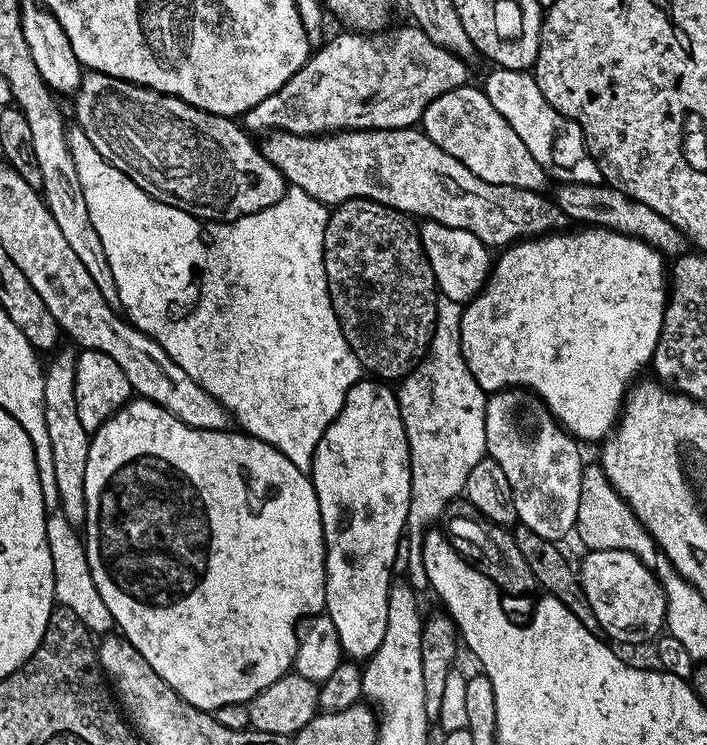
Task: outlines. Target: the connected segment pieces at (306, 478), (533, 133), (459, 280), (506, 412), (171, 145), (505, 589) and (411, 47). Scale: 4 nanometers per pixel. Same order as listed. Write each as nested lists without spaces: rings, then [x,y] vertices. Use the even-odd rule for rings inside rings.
[[[133,398],[119,408],[88,441],[90,458],[86,458],[86,518],[82,539],[94,586],[110,610],[112,623],[150,662],[150,666],[190,706],[215,710],[231,704],[253,700],[278,678],[289,675],[296,663],[298,628],[296,623],[305,616],[320,614],[324,606],[324,527],[318,510],[318,498],[309,473],[298,470],[286,454],[243,431],[202,430],[186,426],[174,414],[162,410],[149,400]]]
[[[493,67],[492,73],[482,83],[482,90],[490,98],[494,110],[510,122],[514,134],[522,138],[526,150],[534,154],[534,162],[544,168],[553,181],[561,184],[603,184],[604,175],[598,162],[588,152],[584,130],[578,122],[564,116],[542,94],[531,71]]]
[[[424,220],[419,225],[420,241],[426,258],[434,270],[439,295],[463,305],[474,299],[484,289],[490,271],[489,245],[482,243],[470,230],[458,230],[454,226],[442,226],[442,222]]]
[[[524,388],[491,393],[486,406],[486,446],[487,455],[494,462],[498,462],[498,466],[502,466],[502,471],[506,473],[506,482],[510,482],[514,498],[516,519],[523,527],[555,542],[562,541],[568,531],[571,533],[575,529],[579,487],[585,467],[580,462],[581,445],[560,427],[539,396]]]
[[[91,70],[81,75],[80,87],[76,89],[74,99],[75,123],[84,131],[86,138],[94,142],[94,150],[98,150],[106,162],[126,173],[139,188],[155,190],[171,198],[177,205],[191,206],[201,221],[227,222],[238,216],[249,216],[274,206],[274,202],[284,196],[284,175],[278,166],[262,155],[257,141],[252,141],[255,139],[235,119],[203,112],[177,96],[168,96],[129,80]]]
[[[456,516],[446,527],[447,538],[460,557],[471,568],[486,574],[486,578],[490,578],[490,582],[494,582],[505,597],[524,596],[527,592],[537,591],[534,571],[530,570],[526,558],[522,558],[522,550],[518,550],[515,535],[508,533],[507,536],[504,530],[493,531],[483,519],[472,516]]]
[[[407,27],[398,29],[393,36],[385,35],[383,38],[344,30],[341,36],[333,40],[325,39],[309,55],[307,62],[283,86],[274,90],[274,94],[270,94],[270,98],[262,98],[258,106],[244,113],[243,127],[252,134],[289,132],[299,136],[319,136],[333,132],[357,132],[367,128],[411,128],[419,125],[423,121],[426,106],[430,106],[434,98],[469,83],[469,61],[438,46],[438,42],[434,42],[420,28]]]

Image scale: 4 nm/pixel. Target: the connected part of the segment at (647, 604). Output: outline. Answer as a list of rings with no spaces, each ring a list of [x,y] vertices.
[[[625,549],[588,550],[583,554],[585,555],[584,561],[578,564],[579,580],[583,584],[584,594],[590,606],[593,607],[594,616],[600,623],[603,635],[617,645],[644,644],[647,640],[655,641],[665,627],[664,588],[657,582],[655,574],[648,570],[639,558]]]

